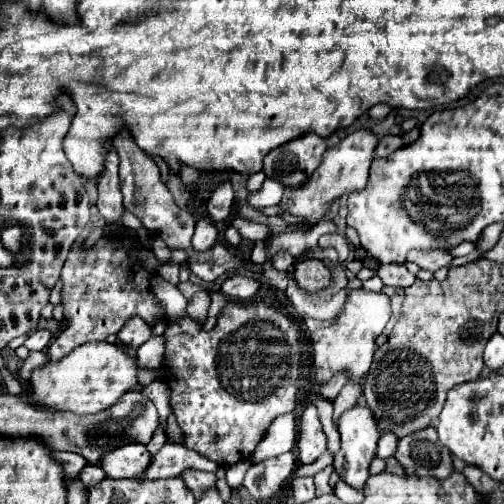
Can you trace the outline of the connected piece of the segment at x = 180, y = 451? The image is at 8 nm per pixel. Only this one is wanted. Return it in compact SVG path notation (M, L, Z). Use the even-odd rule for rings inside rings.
M167 440L167 444L151 458L151 464L147 466L147 470L143 472L141 478L147 478L147 480L171 478L171 476L179 476L187 468L215 472L219 468L219 464L215 464L213 460L209 460L205 456L199 456L195 450L189 450L181 444L173 444Z

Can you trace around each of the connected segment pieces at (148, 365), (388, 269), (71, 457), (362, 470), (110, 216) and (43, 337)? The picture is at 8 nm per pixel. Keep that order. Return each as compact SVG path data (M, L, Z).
M163 336L157 338L149 338L139 350L137 350L137 368L139 370L159 370L161 362L163 362L163 352L165 352L165 344L163 344Z
M385 264L385 266L381 266L379 270L377 270L377 276L381 278L383 284L387 284L387 286L401 286L401 288L407 288L407 286L411 286L413 282L415 282L415 276L403 266L403 264L399 264L399 266L391 266L391 264Z
M51 452L51 458L57 460L63 466L63 472L67 478L77 478L79 472L87 466L87 460L83 460L83 456L75 454L75 452Z
M359 402L341 416L337 430L341 434L341 448L335 454L333 468L341 476L343 482L347 482L355 490L361 490L369 478L369 464L375 458L377 440L379 440L379 430L377 430L375 418L371 416L371 410L363 402Z
M111 150L107 154L107 168L97 182L97 186L99 186L97 208L107 222L119 222L119 218L123 216L123 210L125 210L117 168L119 168L119 158L117 158L117 152Z
M35 330L35 332L25 340L23 346L25 346L27 350L45 350L45 348L49 346L51 338L53 338L53 332L49 332L49 330Z

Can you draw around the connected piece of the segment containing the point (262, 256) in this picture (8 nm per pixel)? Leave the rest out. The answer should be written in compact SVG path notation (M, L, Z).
M265 240L257 241L251 252L250 261L255 264L263 264L268 260L268 255L265 251Z

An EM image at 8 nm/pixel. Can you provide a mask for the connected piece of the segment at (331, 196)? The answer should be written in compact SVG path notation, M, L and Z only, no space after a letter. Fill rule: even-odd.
M357 130L357 132L349 134L337 146L329 148L323 154L323 164L311 174L311 180L307 180L301 188L297 188L297 192L291 198L287 198L275 206L265 208L263 214L271 214L271 216L291 214L291 216L299 216L303 220L303 224L309 224L309 226L317 224L323 216L329 214L333 200L341 198L343 194L351 194L353 190L359 192L367 186L369 166L371 166L373 156L375 156L373 154L375 146L377 146L377 138L369 130Z

